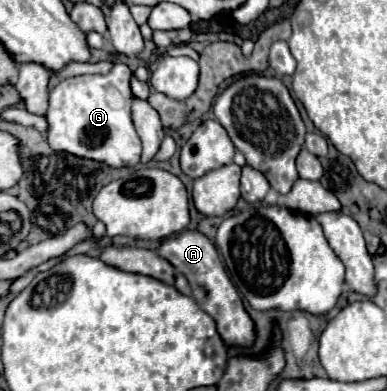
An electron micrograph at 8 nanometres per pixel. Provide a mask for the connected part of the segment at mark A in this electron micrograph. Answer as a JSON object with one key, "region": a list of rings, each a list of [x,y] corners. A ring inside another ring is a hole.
{"region":[[[186,229],[182,233],[170,235],[170,237],[160,241],[158,255],[162,255],[162,259],[172,263],[172,267],[178,273],[188,277],[190,287],[192,287],[192,297],[216,321],[218,333],[220,333],[220,337],[224,339],[226,345],[238,345],[238,347],[250,347],[252,345],[252,341],[254,341],[254,321],[244,311],[242,299],[240,299],[236,287],[232,285],[214,243],[204,233]]]}

